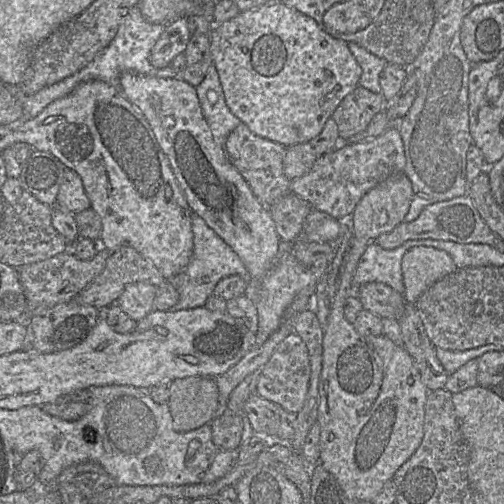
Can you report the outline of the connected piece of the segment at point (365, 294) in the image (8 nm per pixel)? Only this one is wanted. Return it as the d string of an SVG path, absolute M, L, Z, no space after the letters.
M368 282L359 287L359 296L363 309L380 318L400 320L405 312L405 300L392 287L382 282Z

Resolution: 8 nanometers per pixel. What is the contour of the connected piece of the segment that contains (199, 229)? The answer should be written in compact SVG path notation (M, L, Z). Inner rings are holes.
M192 213L192 232L193 232L193 254L191 260L184 271L181 272L179 278L179 287L187 285L194 279L207 279L204 289L202 289L202 307L205 306L207 299L213 293L219 281L225 277L239 275L244 278L247 283L249 274L240 257L233 249L226 244L198 215Z

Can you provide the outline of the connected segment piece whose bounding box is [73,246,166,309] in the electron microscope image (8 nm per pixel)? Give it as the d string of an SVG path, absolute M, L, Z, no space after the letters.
M124 246L111 253L103 271L73 299L80 303L94 306L98 309L107 309L113 302L117 302L128 284L147 282L155 287L160 286L166 279L154 264L143 257L130 246Z

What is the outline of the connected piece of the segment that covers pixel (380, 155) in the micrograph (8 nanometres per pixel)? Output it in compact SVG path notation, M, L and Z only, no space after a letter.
M397 125L380 136L358 143L340 143L334 150L321 155L311 170L291 180L291 192L307 201L312 209L327 213L340 221L350 217L361 198L387 177L403 172L406 156Z

